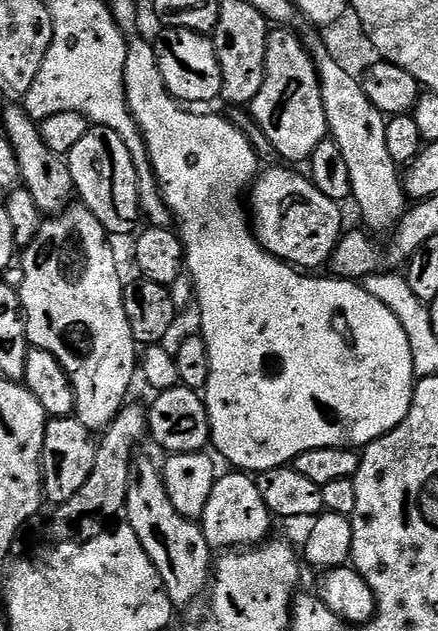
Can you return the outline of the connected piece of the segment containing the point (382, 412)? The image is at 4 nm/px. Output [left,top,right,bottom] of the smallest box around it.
[123,36,417,475]

